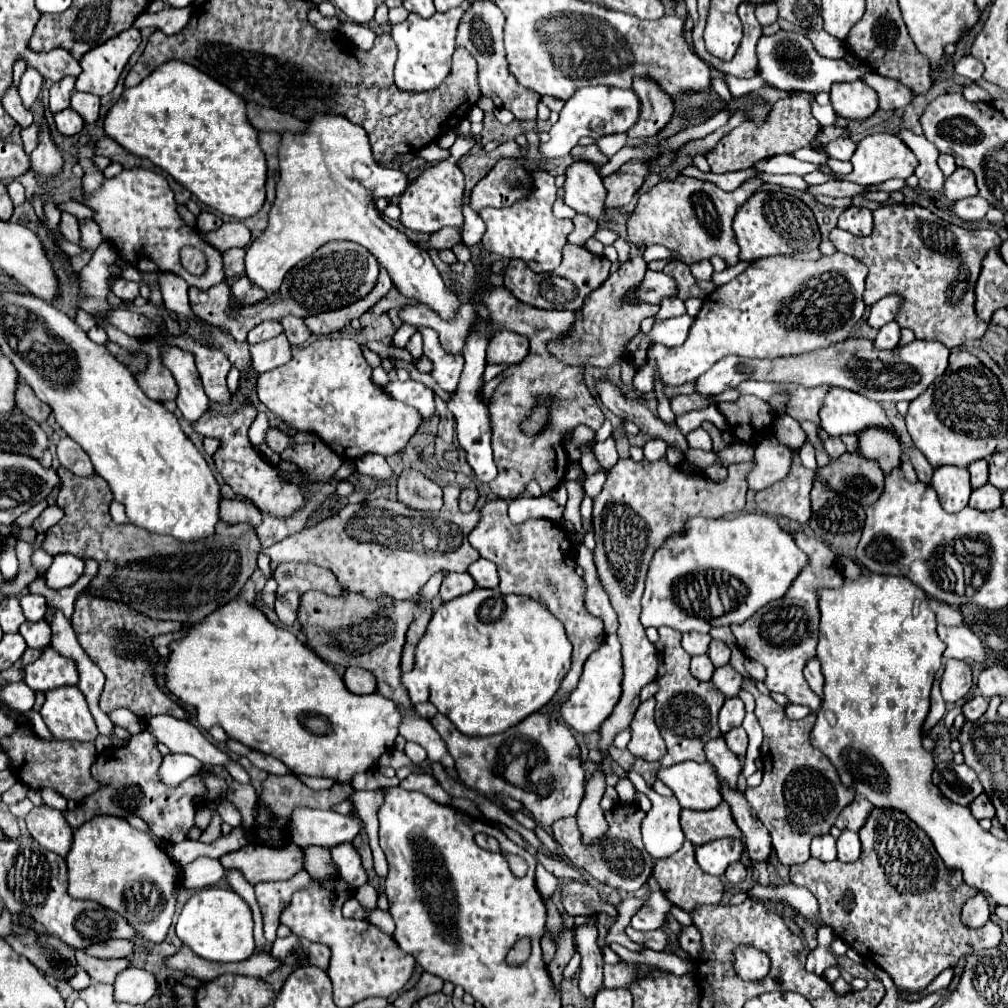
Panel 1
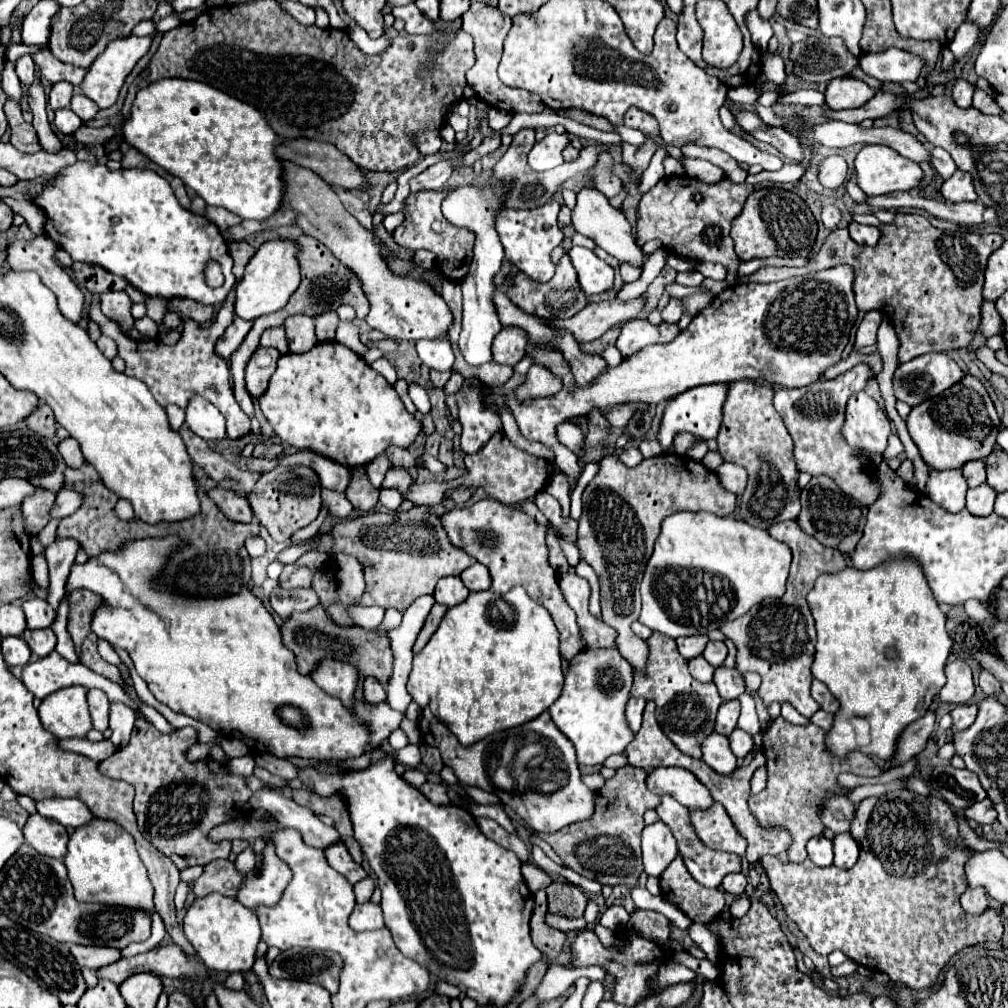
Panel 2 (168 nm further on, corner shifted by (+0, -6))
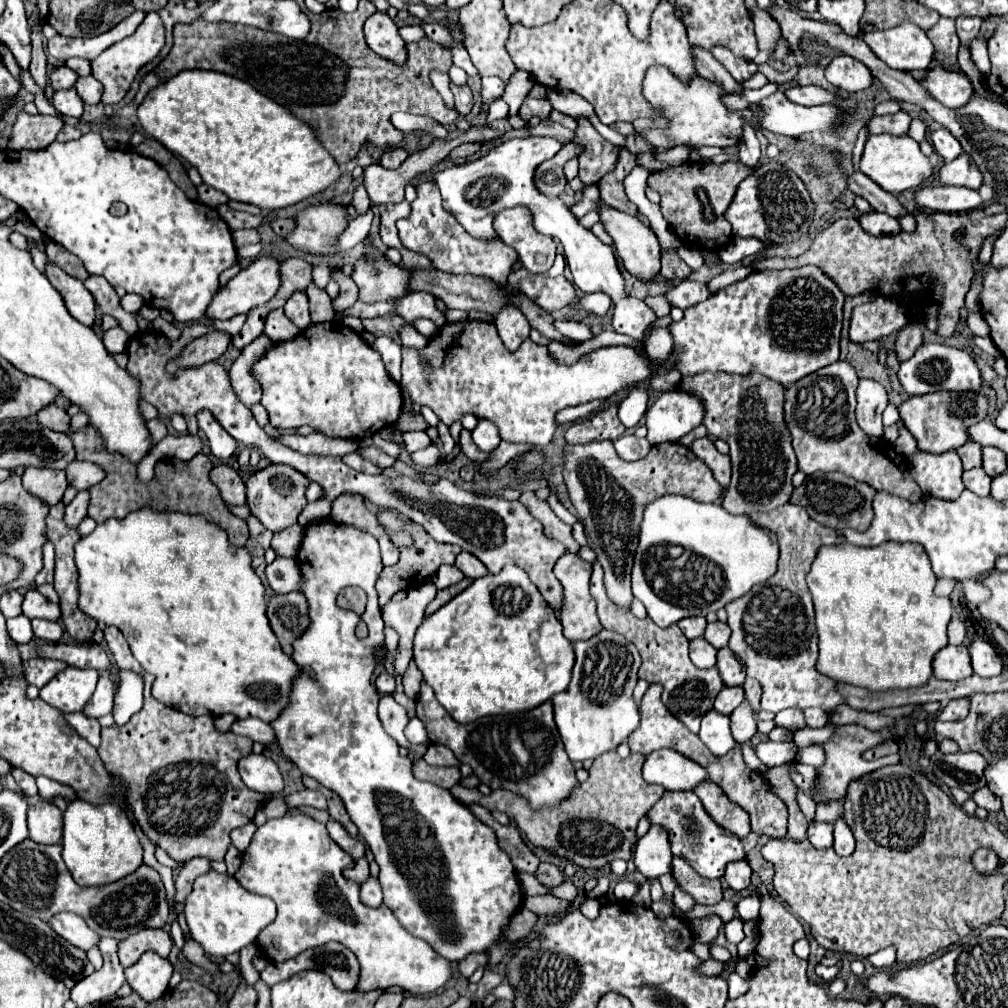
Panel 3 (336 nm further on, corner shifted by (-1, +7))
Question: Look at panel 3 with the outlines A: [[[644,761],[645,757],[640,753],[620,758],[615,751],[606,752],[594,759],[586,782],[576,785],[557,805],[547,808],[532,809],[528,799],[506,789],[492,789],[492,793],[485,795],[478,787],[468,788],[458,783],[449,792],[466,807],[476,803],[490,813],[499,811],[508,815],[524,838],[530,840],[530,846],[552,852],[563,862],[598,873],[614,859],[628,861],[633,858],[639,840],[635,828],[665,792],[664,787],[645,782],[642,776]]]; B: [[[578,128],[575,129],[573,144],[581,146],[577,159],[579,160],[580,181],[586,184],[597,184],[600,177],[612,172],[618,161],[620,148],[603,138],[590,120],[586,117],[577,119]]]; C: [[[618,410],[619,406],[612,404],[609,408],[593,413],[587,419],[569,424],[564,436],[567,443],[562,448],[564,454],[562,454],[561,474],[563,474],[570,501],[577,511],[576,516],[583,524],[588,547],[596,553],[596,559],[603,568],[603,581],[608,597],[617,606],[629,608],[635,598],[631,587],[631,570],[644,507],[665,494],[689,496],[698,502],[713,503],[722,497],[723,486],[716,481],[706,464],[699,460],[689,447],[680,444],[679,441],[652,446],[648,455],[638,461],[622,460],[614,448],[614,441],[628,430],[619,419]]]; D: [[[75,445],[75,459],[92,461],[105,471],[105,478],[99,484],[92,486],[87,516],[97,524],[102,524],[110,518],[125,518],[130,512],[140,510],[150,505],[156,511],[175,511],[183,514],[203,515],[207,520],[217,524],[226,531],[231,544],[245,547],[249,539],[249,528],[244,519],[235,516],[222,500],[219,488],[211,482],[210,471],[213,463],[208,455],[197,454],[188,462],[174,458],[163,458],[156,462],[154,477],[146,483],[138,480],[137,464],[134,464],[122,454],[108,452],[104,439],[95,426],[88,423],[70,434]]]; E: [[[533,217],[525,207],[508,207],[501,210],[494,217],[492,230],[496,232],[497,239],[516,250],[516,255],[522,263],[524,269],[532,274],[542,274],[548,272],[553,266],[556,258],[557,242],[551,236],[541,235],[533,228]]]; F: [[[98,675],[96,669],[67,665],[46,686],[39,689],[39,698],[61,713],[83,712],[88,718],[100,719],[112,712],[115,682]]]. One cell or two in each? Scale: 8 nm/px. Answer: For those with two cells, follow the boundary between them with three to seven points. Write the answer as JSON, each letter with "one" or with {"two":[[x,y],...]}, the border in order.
{"A":"one","B":"one","C":{"two":[[566,443],[585,443],[594,439],[609,439],[613,443]]},"D":"one","E":"one","F":{"two":[[99,677],[93,692],[81,709],[82,711]]}}

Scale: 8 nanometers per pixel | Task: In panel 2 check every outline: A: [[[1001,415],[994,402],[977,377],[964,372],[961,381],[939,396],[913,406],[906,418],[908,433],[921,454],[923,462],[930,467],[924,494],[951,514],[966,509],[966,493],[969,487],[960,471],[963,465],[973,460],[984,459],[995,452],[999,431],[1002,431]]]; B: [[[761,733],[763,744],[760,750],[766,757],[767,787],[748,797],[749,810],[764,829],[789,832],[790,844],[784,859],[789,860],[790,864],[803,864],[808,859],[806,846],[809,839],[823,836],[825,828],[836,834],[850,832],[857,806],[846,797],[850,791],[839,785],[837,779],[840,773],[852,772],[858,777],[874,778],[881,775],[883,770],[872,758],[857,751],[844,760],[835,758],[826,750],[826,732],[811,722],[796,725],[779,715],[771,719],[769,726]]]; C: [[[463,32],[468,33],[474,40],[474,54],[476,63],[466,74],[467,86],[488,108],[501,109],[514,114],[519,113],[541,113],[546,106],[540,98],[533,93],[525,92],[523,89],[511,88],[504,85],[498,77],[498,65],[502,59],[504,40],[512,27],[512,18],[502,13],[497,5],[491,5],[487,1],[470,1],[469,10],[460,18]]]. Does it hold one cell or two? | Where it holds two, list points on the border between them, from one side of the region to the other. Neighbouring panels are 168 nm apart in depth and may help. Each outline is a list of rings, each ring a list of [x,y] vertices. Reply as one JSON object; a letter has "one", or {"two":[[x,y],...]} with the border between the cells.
{"A":{"two":[[960,469],[945,469],[930,470]]},"B":{"two":[[845,796],[833,795],[822,806],[821,820],[826,827]]},"C":"one"}

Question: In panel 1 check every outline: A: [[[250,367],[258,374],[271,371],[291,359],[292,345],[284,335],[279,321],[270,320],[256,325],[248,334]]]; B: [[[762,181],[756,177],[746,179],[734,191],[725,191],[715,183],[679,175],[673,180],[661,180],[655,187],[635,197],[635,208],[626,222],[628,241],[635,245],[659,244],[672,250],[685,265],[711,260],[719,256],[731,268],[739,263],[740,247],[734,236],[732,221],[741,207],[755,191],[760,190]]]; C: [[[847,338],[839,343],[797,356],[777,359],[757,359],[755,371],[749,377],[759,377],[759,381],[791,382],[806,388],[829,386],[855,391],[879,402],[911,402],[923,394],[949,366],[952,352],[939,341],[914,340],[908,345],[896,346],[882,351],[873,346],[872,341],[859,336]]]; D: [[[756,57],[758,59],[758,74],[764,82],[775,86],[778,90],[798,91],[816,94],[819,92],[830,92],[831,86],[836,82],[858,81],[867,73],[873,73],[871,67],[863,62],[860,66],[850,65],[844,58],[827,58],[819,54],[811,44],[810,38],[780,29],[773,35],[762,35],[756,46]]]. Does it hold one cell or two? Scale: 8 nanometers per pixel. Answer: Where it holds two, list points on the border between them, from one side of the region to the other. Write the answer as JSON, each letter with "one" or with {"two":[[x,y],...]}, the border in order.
{"A":{"two":[[283,333],[280,332],[275,336],[250,344]]},"B":"one","C":"one","D":"one"}

